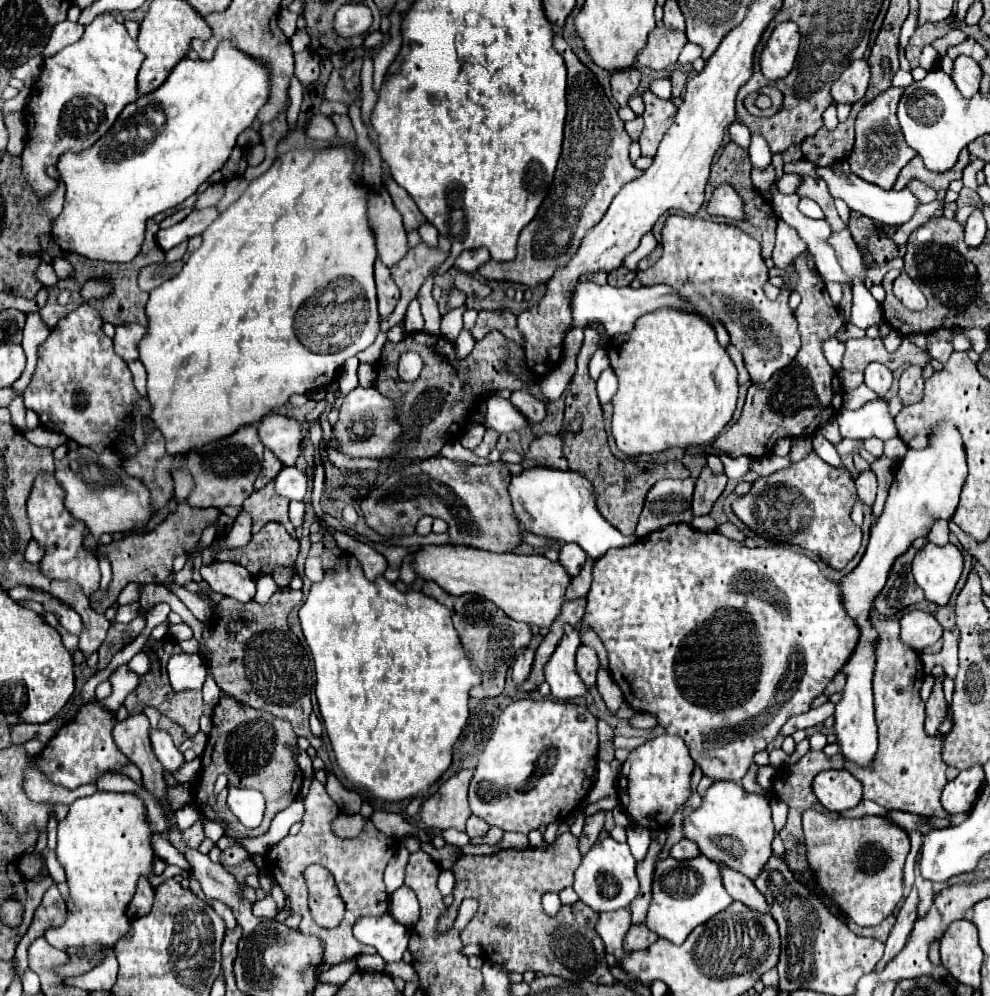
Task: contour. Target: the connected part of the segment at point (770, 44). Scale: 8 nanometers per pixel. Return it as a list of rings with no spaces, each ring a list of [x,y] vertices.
[[[784,22],[778,24],[768,38],[760,54],[760,70],[768,80],[778,80],[790,74],[800,44],[798,28],[784,28]]]

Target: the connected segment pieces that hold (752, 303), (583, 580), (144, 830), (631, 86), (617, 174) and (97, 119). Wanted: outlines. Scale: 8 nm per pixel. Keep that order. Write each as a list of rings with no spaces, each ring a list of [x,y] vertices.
[[[670,216],[662,232],[662,244],[664,244],[662,258],[652,268],[638,272],[640,282],[644,286],[668,284],[674,290],[680,290],[680,294],[684,294],[684,298],[688,298],[704,316],[716,318],[718,322],[722,322],[722,326],[728,330],[732,338],[732,344],[742,352],[744,364],[752,382],[758,382],[758,384],[768,382],[774,372],[778,372],[780,368],[784,368],[794,360],[796,352],[800,350],[800,332],[798,332],[798,322],[794,318],[794,312],[788,306],[792,284],[784,282],[776,300],[766,298],[762,286],[768,282],[768,266],[764,264],[760,256],[760,244],[754,238],[750,238],[738,228],[716,224],[710,220]]]
[[[588,558],[584,564],[584,570],[572,578],[572,582],[566,590],[566,600],[586,598],[586,594],[590,592],[590,584],[592,584],[592,568],[594,568],[594,560]]]
[[[94,792],[92,796],[86,798],[78,798],[72,806],[68,816],[58,824],[58,848],[56,848],[56,856],[58,862],[62,864],[64,872],[66,872],[66,882],[70,886],[70,898],[66,900],[66,920],[62,926],[52,926],[48,928],[44,934],[44,938],[48,940],[48,944],[52,948],[58,950],[68,950],[72,946],[80,946],[84,948],[84,958],[78,956],[70,956],[68,954],[68,962],[62,966],[56,966],[56,974],[60,980],[66,978],[74,978],[80,976],[84,972],[88,972],[90,968],[94,968],[100,958],[102,958],[102,950],[104,948],[114,948],[114,944],[122,938],[126,938],[132,932],[130,920],[126,916],[126,908],[136,892],[138,886],[138,878],[148,878],[148,882],[156,888],[162,880],[160,876],[154,876],[152,872],[152,864],[154,864],[154,850],[150,844],[152,838],[152,830],[146,822],[146,806],[144,802],[130,792],[124,794],[114,794],[114,792]]]
[[[636,68],[620,70],[612,74],[612,96],[620,106],[628,104],[628,98],[638,88],[638,82],[640,82],[640,72]]]
[[[554,36],[554,48],[568,68],[568,116],[554,182],[540,204],[536,218],[520,232],[518,256],[510,262],[496,262],[490,258],[478,270],[480,276],[488,280],[518,282],[528,288],[546,284],[560,266],[568,264],[584,234],[602,220],[620,188],[642,176],[642,170],[636,170],[628,158],[632,140],[624,130],[624,122],[618,118],[616,108],[606,98],[594,74],[576,58],[562,36]]]
[[[100,14],[94,18],[92,24],[84,28],[84,36],[62,48],[56,56],[44,60],[44,68],[40,78],[32,86],[32,98],[28,102],[28,112],[34,120],[34,130],[38,132],[36,138],[28,140],[24,144],[22,152],[22,170],[28,182],[34,186],[38,196],[46,196],[56,188],[56,180],[46,176],[48,166],[56,166],[62,152],[80,152],[92,146],[98,138],[102,138],[108,128],[114,124],[118,114],[124,110],[124,106],[138,100],[138,88],[136,88],[136,74],[140,64],[144,62],[136,42],[128,36],[124,24],[116,22],[112,14]]]

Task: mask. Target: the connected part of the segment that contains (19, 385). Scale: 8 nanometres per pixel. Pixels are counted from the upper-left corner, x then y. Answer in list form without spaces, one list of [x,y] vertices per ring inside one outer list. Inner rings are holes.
[[[30,312],[26,316],[24,340],[22,340],[22,348],[26,352],[27,358],[26,368],[21,377],[12,385],[17,396],[22,395],[26,386],[30,383],[36,367],[36,350],[38,350],[38,346],[44,342],[44,338],[48,334],[50,334],[50,328],[44,324],[44,320],[40,318],[40,314],[38,312]]]

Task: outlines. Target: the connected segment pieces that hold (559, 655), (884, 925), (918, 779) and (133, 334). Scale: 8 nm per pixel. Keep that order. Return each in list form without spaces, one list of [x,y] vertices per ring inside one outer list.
[[[564,624],[564,636],[554,650],[552,658],[544,666],[546,682],[552,688],[552,696],[558,700],[570,700],[584,696],[588,690],[584,682],[580,682],[580,676],[576,674],[576,650],[580,646],[580,636],[578,632],[570,626]]]
[[[892,914],[886,916],[876,928],[860,928],[860,926],[856,926],[856,924],[850,922],[850,920],[848,920],[848,926],[850,926],[850,930],[856,932],[856,934],[872,936],[872,938],[878,938],[880,942],[886,942],[886,938],[888,938],[888,934],[890,934],[890,930],[892,930],[892,926],[894,926],[894,916],[892,916]]]
[[[874,620],[880,634],[876,648],[876,676],[874,676],[874,710],[878,726],[878,752],[868,768],[844,762],[844,768],[864,786],[864,798],[888,810],[902,810],[918,816],[950,818],[960,824],[968,814],[948,816],[940,804],[940,794],[946,786],[946,764],[940,758],[940,738],[924,732],[924,702],[920,698],[920,684],[926,678],[918,652],[900,640],[898,620]]]
[[[124,324],[116,328],[116,336],[112,338],[114,350],[126,364],[138,360],[136,344],[144,338],[144,334],[146,334],[146,328],[140,324]]]

